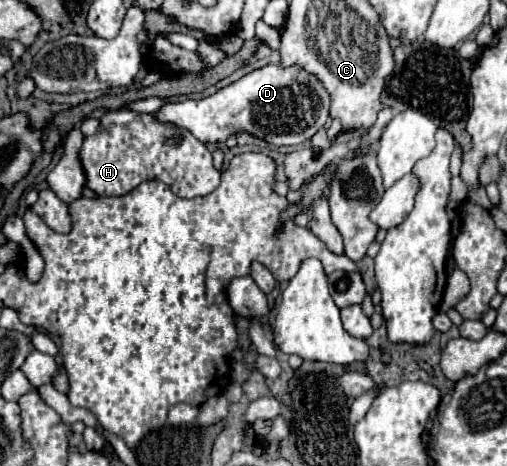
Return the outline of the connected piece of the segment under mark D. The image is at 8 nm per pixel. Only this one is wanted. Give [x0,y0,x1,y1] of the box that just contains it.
[154,63,330,147]

